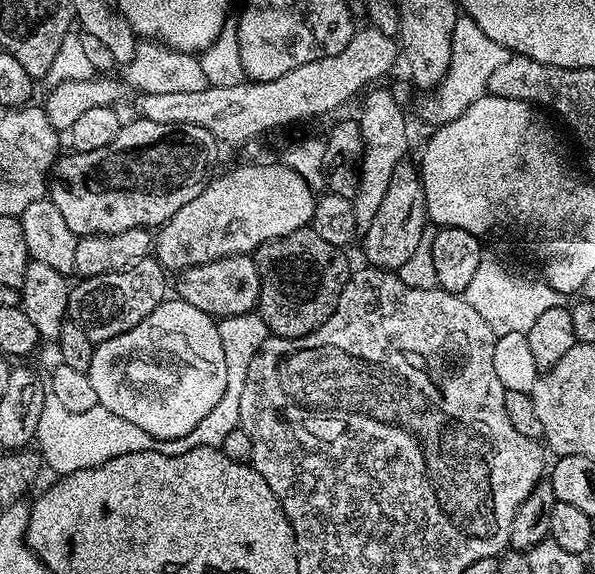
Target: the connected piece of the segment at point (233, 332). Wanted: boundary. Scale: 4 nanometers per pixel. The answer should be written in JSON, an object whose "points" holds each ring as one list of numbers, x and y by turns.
{"points":[[256,311,243,313,242,315,234,315,233,317,221,317,218,321,218,328,220,338,222,339,222,347,226,351,226,363,230,367,228,370,226,391,222,395,222,399,218,401,218,407,214,407,214,411,210,411,210,415,206,415,206,419,202,419,202,423,198,423,198,427,194,427,194,431,190,431,178,439,157,441,155,437,151,437,146,431,142,431,142,427,138,427,135,423,130,423,126,419,122,419,122,415,114,415,114,411,106,411,106,407,102,407,101,405,90,407,90,411,66,411,66,407,62,407,61,401,54,399,54,395,51,391,48,391,44,395,42,419,38,419,38,431,36,432,35,439,35,444,38,446,43,464,47,468,49,465,56,472,56,475,63,475,73,473,74,471,89,469,90,467,98,467,110,459,118,459,118,455,130,455,134,451,157,449,162,455,169,457,170,455,178,455,182,451,190,451,194,447,202,447,203,445,223,446,226,435,230,435,230,431,240,428,242,387,246,383,248,364,254,359,254,355,260,350,262,343,266,343,266,339,270,334,266,323,261,319,259,312]]}

